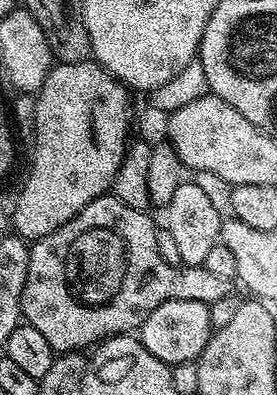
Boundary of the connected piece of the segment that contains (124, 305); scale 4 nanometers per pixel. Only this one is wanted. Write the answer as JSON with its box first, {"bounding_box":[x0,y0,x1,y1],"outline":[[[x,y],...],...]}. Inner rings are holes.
{"bounding_box":[21,196,233,354],"outline":[[[104,196],[96,198],[94,202],[89,203],[80,214],[73,216],[73,220],[61,224],[61,228],[57,228],[57,232],[49,232],[49,236],[34,239],[33,245],[30,247],[29,272],[27,273],[25,288],[21,296],[21,304],[23,305],[21,314],[25,319],[26,325],[37,328],[37,332],[41,332],[41,336],[45,336],[45,340],[49,340],[49,348],[53,348],[59,354],[83,352],[86,351],[86,346],[92,345],[91,347],[94,347],[108,338],[115,337],[116,334],[129,334],[138,331],[143,321],[149,316],[149,312],[153,312],[153,308],[157,308],[162,302],[168,302],[169,300],[201,300],[212,304],[215,301],[221,301],[232,293],[230,291],[231,285],[233,285],[232,279],[222,278],[216,274],[206,272],[188,272],[183,268],[178,270],[175,264],[163,258],[161,256],[161,248],[157,246],[157,223],[149,215],[150,213],[147,210],[131,208],[129,204],[125,204],[120,198]]]}

